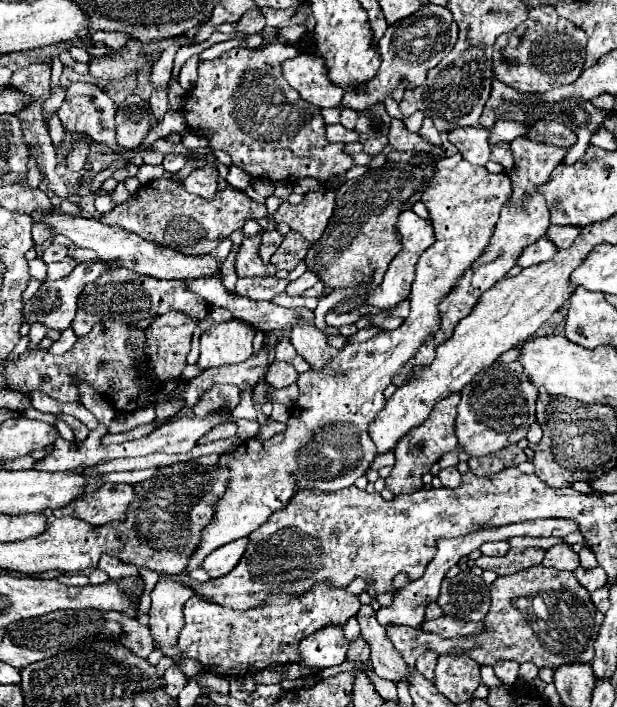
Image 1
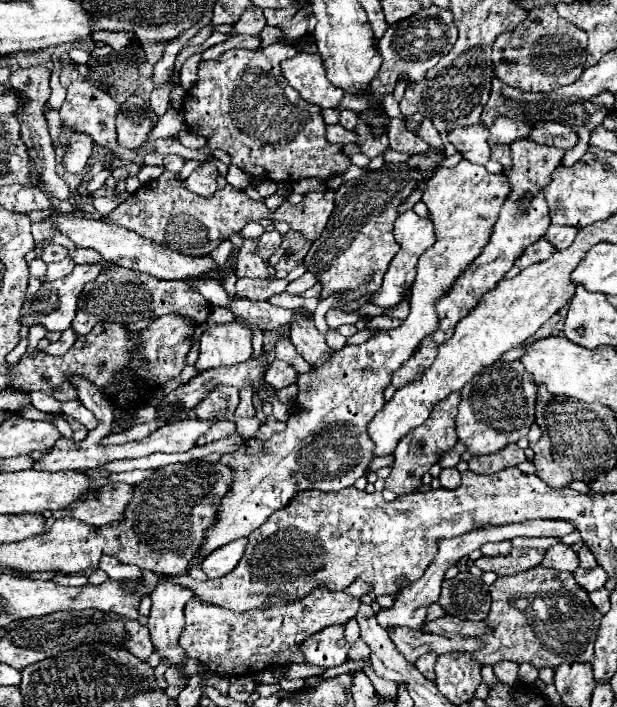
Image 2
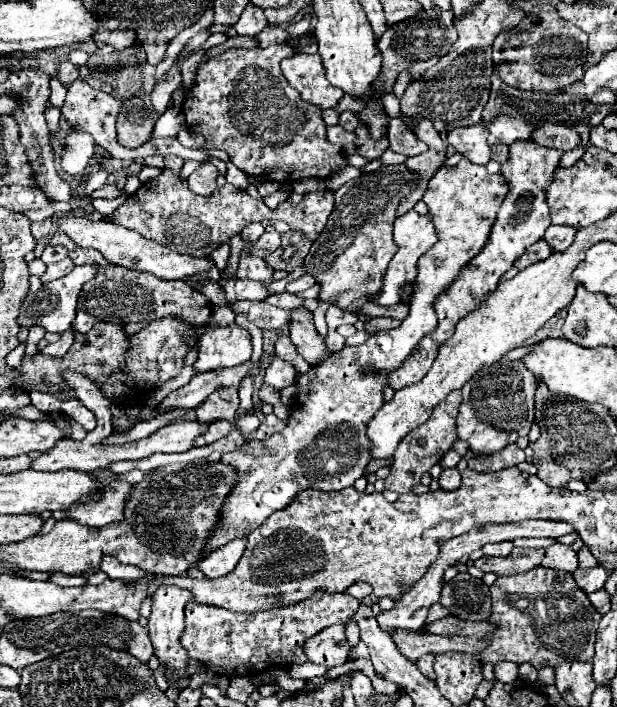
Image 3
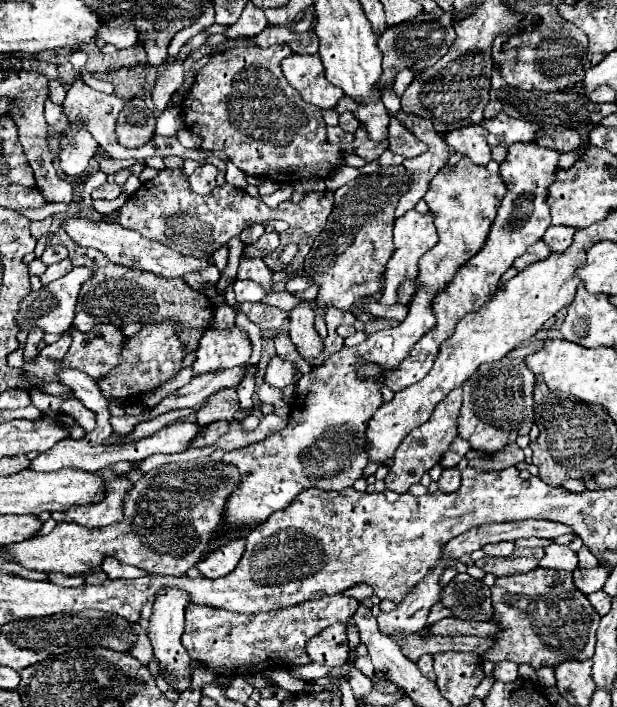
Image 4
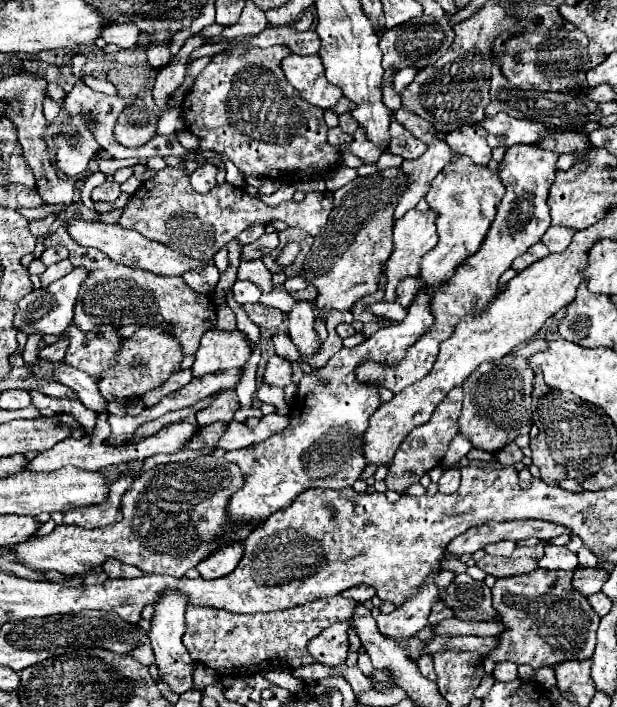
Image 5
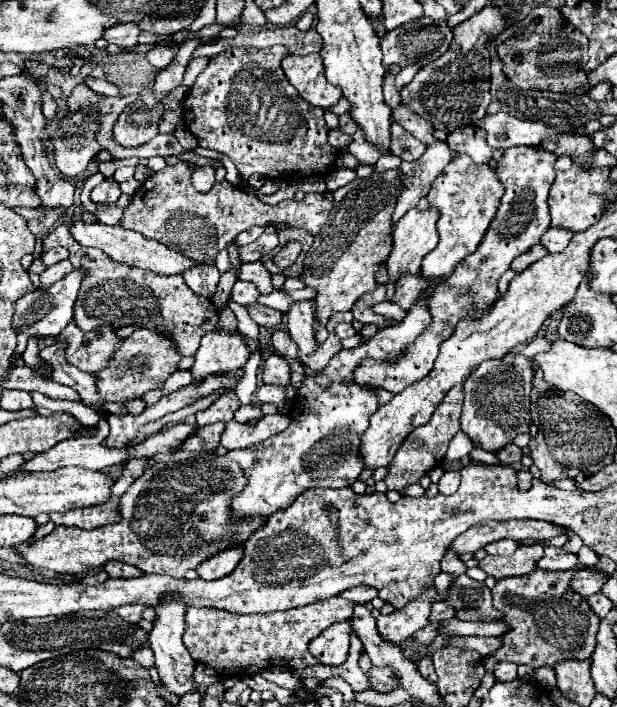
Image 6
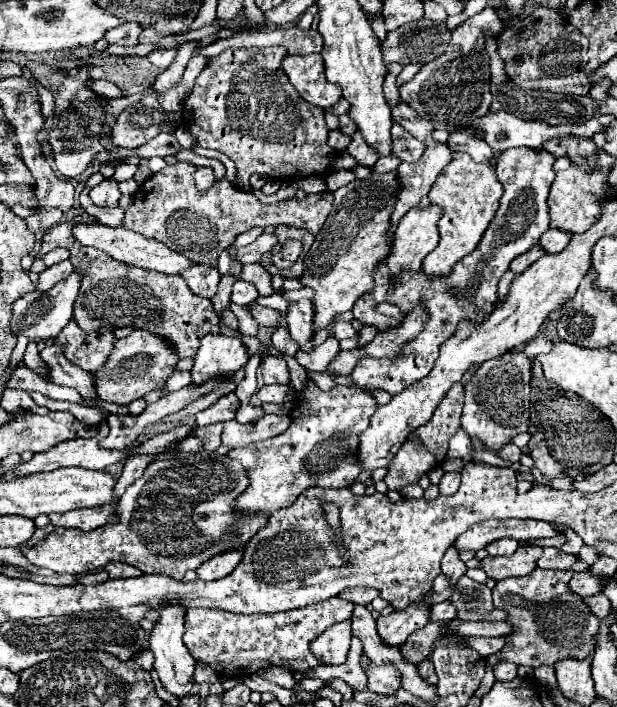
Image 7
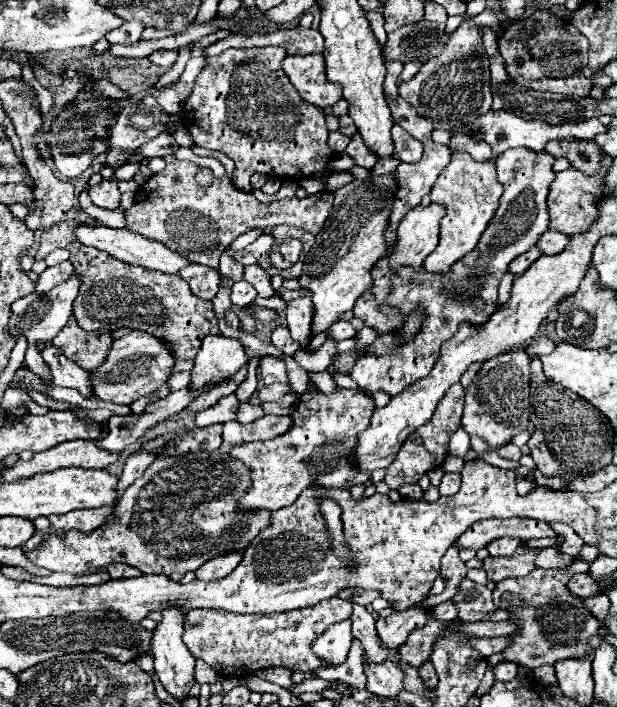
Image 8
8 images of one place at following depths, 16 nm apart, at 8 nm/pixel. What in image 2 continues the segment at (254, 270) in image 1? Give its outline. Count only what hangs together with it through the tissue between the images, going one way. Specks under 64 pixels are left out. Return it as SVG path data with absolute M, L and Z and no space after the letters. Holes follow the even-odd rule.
M254 238L254 240L244 240L240 252L238 252L238 260L236 260L236 276L238 278L270 278L268 274L268 268L266 264L262 262L262 258L256 254L256 248L258 248L258 240L260 238Z

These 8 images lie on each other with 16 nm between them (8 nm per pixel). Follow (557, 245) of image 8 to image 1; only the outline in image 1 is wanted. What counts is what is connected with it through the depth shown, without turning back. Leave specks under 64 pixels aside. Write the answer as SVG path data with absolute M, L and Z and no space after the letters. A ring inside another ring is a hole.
M550 226L546 234L558 248L568 248L574 244L580 230L580 226Z

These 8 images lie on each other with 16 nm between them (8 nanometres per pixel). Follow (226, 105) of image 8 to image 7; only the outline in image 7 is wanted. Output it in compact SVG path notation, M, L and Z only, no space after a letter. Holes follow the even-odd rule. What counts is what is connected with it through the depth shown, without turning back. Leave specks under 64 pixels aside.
M284 46L272 48L228 48L222 54L208 58L206 68L198 74L190 96L184 100L184 124L202 148L212 148L226 154L238 170L238 188L250 190L248 178L260 174L274 180L302 180L322 176L336 158L336 150L326 142L324 110L300 98L296 88L282 72L282 58L288 54Z

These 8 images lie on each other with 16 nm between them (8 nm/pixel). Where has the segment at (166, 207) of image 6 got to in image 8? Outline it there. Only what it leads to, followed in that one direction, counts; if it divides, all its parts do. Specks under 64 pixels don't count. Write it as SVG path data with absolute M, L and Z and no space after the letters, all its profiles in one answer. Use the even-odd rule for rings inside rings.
M174 162L162 172L146 180L136 196L132 208L126 210L126 228L146 238L158 240L188 260L218 268L220 254L244 232L252 228L274 228L278 224L292 224L304 228L310 234L318 234L332 208L332 192L310 194L304 200L286 198L274 204L262 204L252 192L240 192L228 176L216 178L210 188L198 188L194 174L198 166L194 162Z

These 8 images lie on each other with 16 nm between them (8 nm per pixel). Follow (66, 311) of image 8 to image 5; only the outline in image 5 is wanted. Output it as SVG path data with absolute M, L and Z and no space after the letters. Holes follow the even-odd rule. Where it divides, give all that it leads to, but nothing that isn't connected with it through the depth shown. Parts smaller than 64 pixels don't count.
M74 268L70 274L66 274L64 278L52 282L46 288L40 288L36 292L30 292L28 296L24 296L18 304L18 312L16 312L16 328L32 334L34 330L40 330L44 334L62 334L74 318L74 304L76 304L76 296L80 290L80 284L90 276L88 268Z

